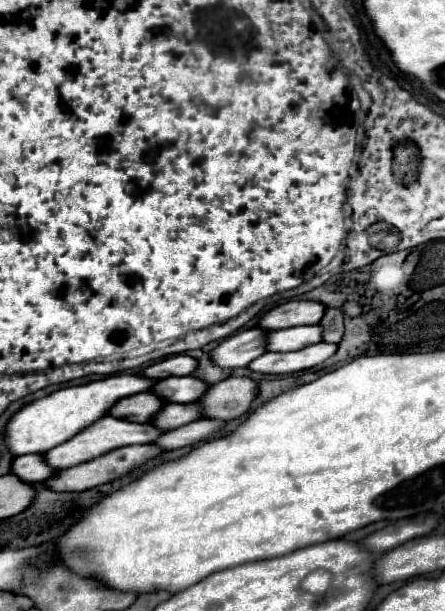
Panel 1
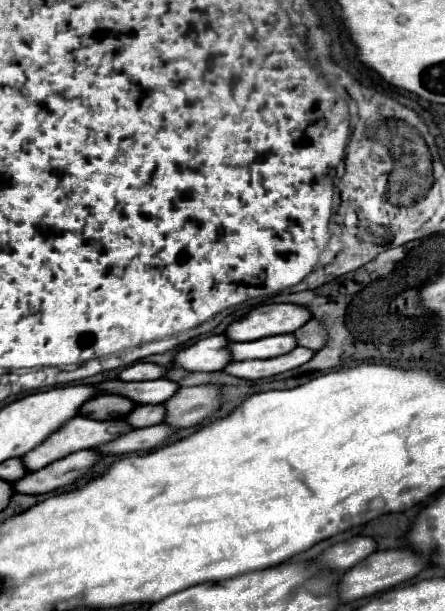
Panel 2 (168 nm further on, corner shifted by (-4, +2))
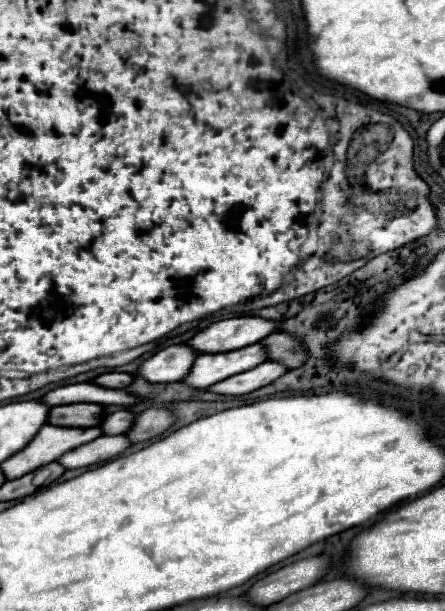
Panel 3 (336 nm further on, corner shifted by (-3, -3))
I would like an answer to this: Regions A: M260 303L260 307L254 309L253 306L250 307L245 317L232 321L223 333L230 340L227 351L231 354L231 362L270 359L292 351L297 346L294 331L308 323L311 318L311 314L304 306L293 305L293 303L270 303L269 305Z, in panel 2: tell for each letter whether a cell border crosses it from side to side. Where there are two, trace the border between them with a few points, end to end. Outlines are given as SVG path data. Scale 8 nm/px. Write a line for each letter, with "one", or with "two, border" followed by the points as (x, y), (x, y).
A: two, border (292, 334), (284, 332), (253, 340), (230, 342)

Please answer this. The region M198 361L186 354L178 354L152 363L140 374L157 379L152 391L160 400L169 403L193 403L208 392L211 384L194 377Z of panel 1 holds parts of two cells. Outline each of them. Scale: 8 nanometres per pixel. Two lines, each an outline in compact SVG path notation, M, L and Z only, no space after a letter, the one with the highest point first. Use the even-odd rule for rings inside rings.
M178 354L152 363L140 374L149 379L167 379L173 376L192 375L198 368L198 361L186 354Z
M192 375L173 376L157 380L152 391L169 403L193 403L208 392L211 384Z

